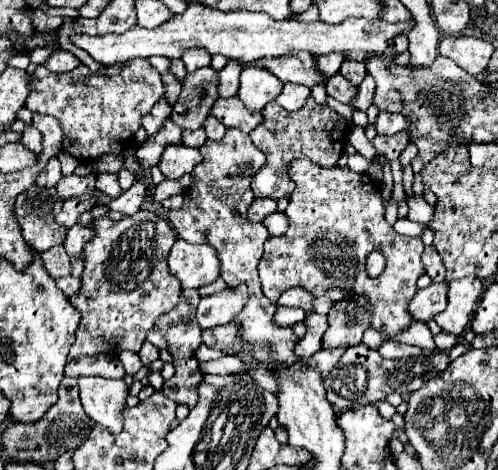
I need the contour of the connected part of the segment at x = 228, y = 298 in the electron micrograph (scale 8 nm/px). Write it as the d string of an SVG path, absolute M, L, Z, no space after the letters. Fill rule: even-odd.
M244 285L238 289L224 289L222 293L202 297L196 309L196 319L200 329L210 329L230 323L238 315L238 311L242 311L244 303L246 303Z

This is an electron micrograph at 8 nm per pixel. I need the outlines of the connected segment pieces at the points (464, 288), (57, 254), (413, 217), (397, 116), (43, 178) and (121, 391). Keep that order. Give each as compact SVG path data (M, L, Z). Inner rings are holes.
M478 277L448 281L446 309L438 313L434 321L442 327L444 333L454 333L456 337L460 337L474 315L474 307L480 295L482 295L482 281Z
M62 245L50 247L48 251L40 253L40 259L42 259L44 267L46 267L46 273L50 273L52 279L70 275L70 257L68 257L68 253L66 253L66 249Z
M412 193L412 195L406 195L406 201L408 201L408 207L410 207L408 219L410 219L410 221L418 221L418 223L428 225L428 221L432 219L434 209L426 203L426 199L420 197L420 195L416 195L416 193Z
M380 113L376 119L376 129L380 135L394 135L400 131L410 129L410 121L402 117L402 113Z
M52 157L46 165L46 169L38 175L36 179L36 185L38 187L56 187L56 183L60 181L62 173L60 173L60 161L56 157Z
M80 377L80 399L86 415L104 425L110 433L122 431L122 409L126 407L128 387L124 379Z

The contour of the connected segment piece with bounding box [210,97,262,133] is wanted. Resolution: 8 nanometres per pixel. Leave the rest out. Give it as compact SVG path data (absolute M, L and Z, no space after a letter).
M238 97L218 99L210 113L220 123L224 123L226 127L236 127L242 133L250 133L252 129L256 129L262 123L262 113L250 113L246 109L246 105L242 105L242 101Z

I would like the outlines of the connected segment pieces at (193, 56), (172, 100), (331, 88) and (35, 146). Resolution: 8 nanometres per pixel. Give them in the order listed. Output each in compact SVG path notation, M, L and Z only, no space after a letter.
M188 49L182 55L182 61L188 67L188 73L192 73L192 71L196 71L200 67L210 65L210 53L206 49Z
M170 71L167 76L162 77L163 82L165 82L164 88L165 88L165 97L168 101L168 103L173 107L175 103L178 101L180 90L181 90L181 84L177 81L177 79L174 77L174 75Z
M336 73L328 79L326 89L328 89L330 97L334 97L336 101L346 103L346 105L350 105L350 101L354 99L354 93L356 93L356 87L350 85L350 81L346 81L340 73Z
M30 125L24 133L22 133L22 139L20 139L20 143L24 145L24 147L28 147L32 153L40 153L42 151L42 135Z

